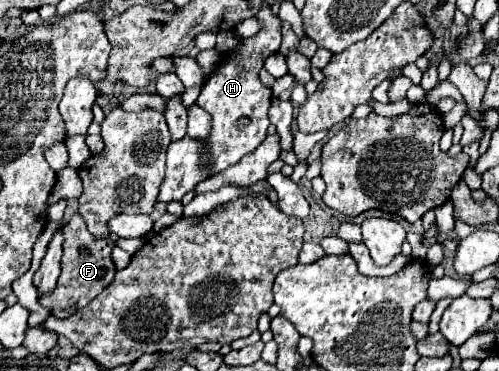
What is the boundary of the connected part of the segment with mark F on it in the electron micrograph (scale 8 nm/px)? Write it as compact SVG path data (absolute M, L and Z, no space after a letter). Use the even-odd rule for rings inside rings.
M73 214L71 220L61 228L63 232L63 258L61 258L61 276L57 280L57 286L51 294L41 298L41 304L51 310L55 318L69 318L77 310L85 308L103 288L107 288L113 282L115 276L115 264L111 260L111 242L95 242L95 238L89 234L85 220L81 220L79 214Z

